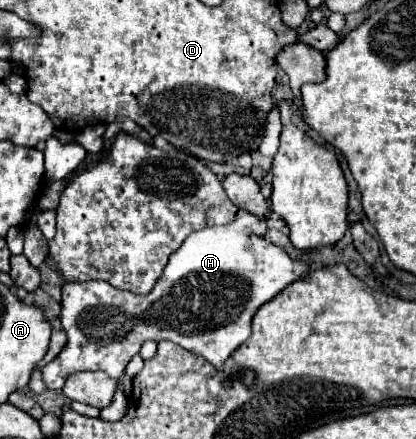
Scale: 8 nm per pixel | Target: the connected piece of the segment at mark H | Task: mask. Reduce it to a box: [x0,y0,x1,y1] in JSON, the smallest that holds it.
[43,223,309,389]

